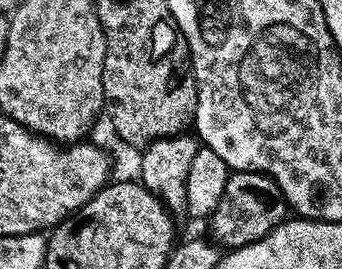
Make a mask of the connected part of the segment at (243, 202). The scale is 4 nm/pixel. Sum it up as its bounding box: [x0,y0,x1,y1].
[208,170,288,249]

